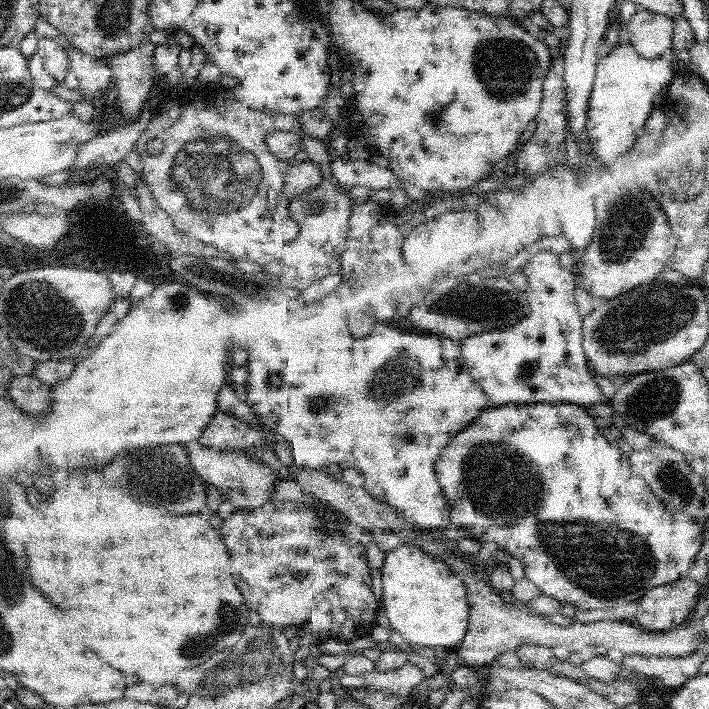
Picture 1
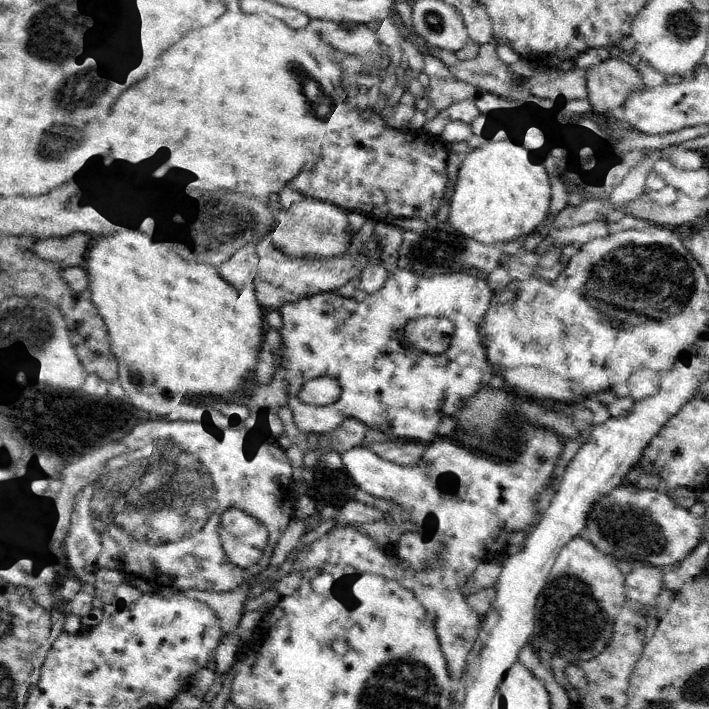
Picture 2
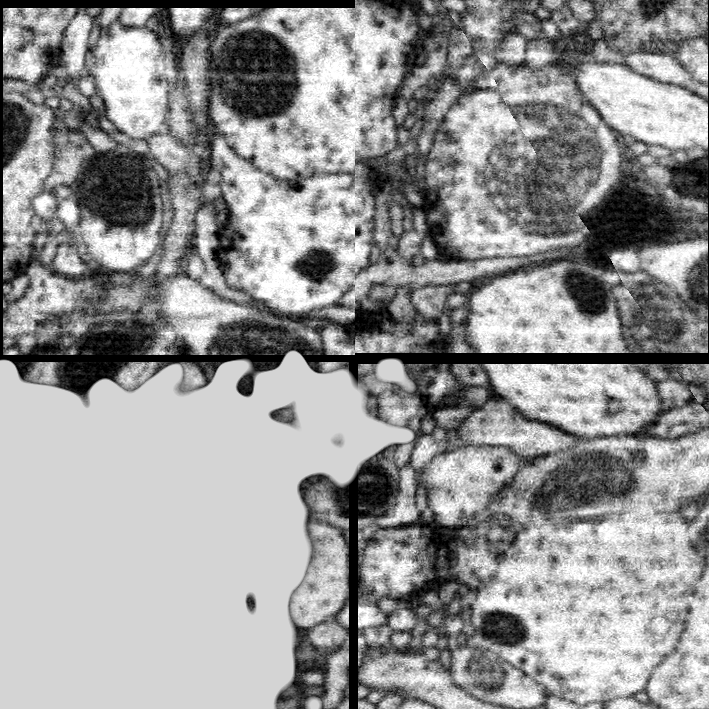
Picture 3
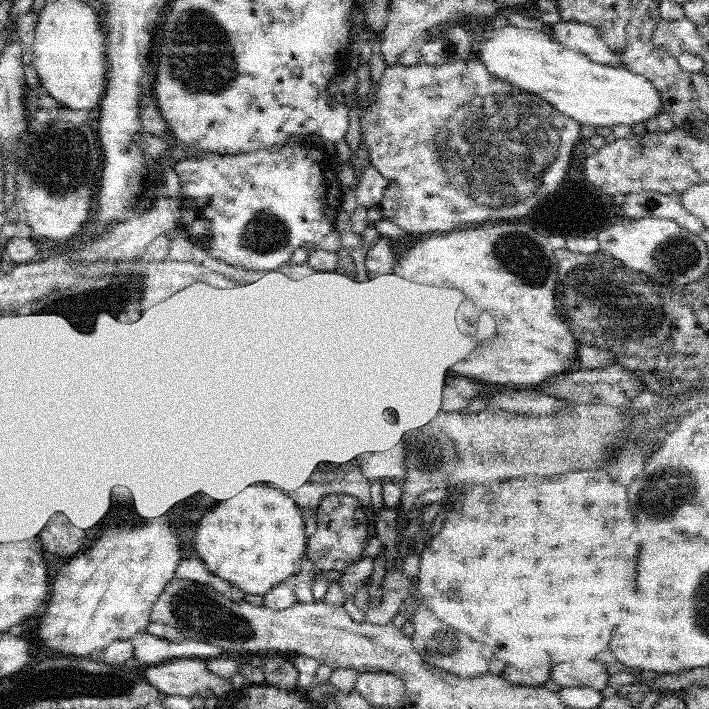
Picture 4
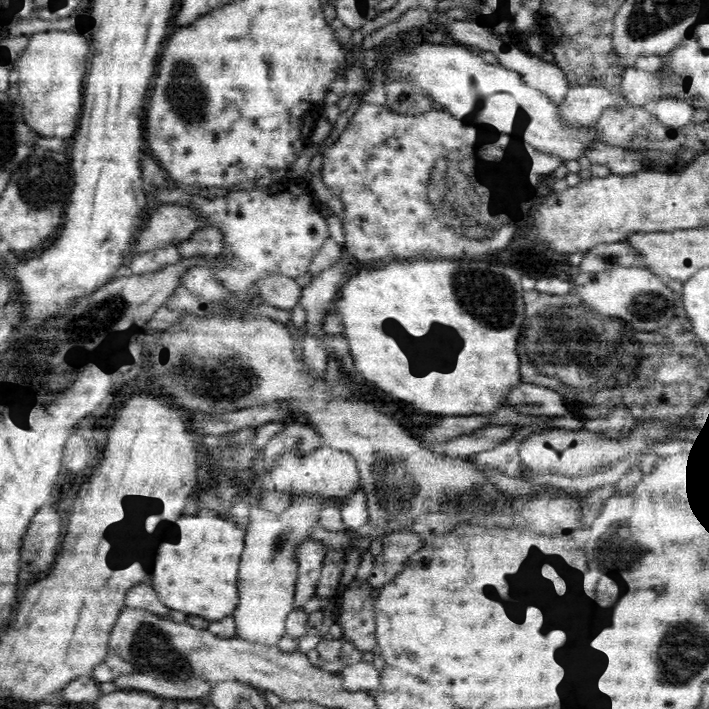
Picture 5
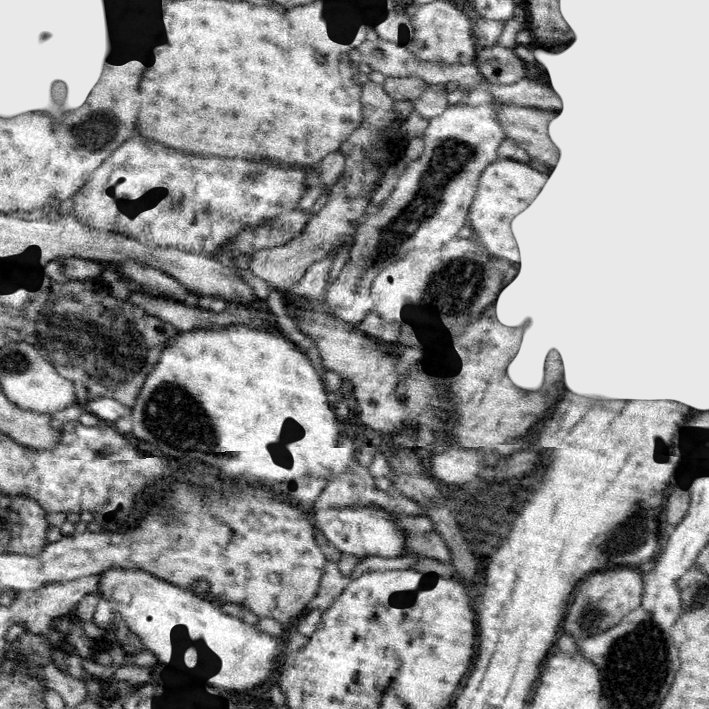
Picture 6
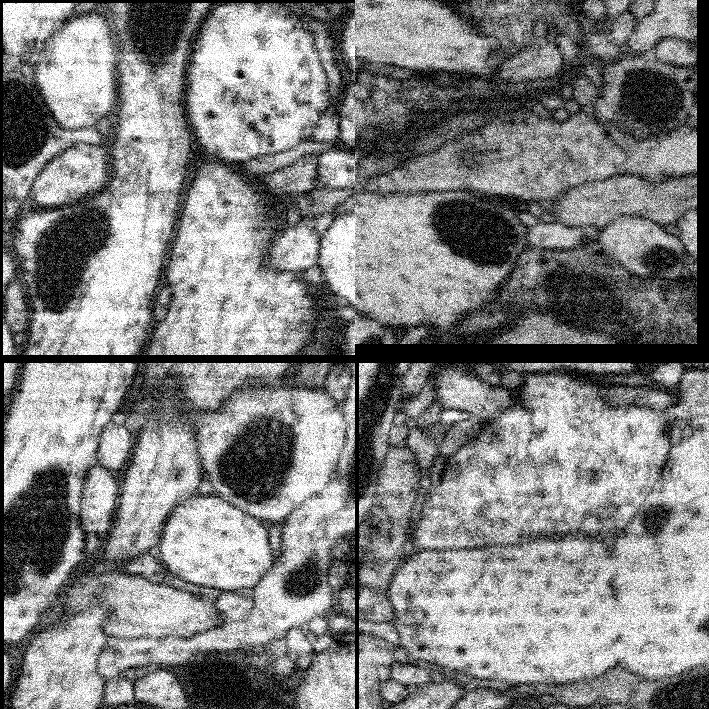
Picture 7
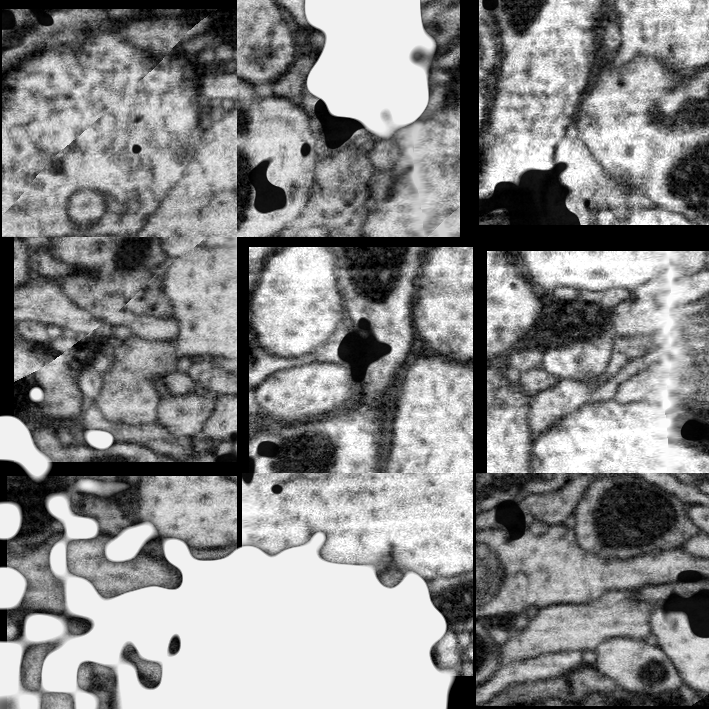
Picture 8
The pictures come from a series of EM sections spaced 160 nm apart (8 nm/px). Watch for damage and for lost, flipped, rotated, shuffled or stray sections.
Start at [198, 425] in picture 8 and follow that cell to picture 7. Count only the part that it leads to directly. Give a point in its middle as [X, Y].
[432, 701]

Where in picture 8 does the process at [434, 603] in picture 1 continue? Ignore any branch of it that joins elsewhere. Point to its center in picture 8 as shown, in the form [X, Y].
[184, 502]

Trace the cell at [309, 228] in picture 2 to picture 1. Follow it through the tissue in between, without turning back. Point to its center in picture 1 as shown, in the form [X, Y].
[247, 484]

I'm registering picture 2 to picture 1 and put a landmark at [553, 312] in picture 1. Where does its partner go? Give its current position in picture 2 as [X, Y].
[527, 500]

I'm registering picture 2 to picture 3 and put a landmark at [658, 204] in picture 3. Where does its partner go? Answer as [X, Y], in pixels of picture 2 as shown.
[45, 431]

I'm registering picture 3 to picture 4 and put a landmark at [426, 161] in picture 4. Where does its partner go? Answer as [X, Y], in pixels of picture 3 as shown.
[479, 188]

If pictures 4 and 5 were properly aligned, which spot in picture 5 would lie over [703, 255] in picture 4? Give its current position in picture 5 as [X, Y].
[677, 303]

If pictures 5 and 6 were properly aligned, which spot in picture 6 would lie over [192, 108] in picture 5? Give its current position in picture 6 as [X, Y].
[434, 659]

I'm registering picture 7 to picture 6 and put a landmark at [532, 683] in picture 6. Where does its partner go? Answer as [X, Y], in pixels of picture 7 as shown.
[112, 81]

